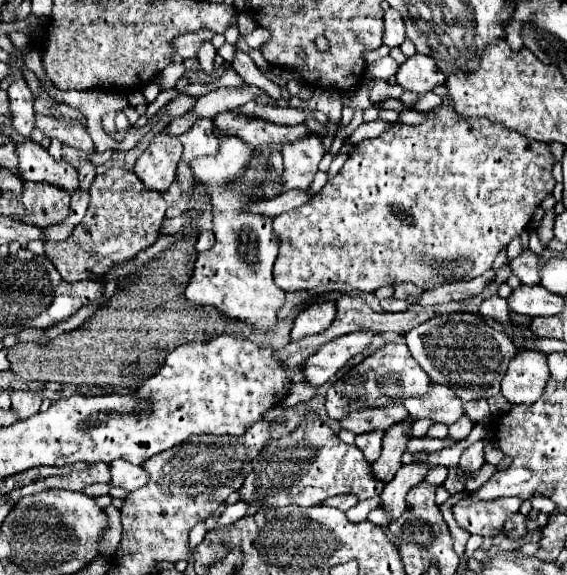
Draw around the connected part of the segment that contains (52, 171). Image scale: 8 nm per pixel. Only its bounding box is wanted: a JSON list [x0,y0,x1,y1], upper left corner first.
[17,143,79,195]

